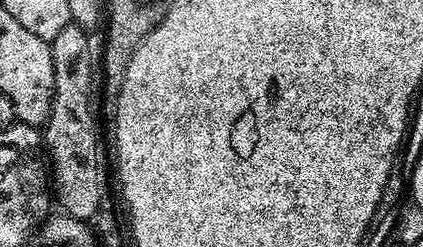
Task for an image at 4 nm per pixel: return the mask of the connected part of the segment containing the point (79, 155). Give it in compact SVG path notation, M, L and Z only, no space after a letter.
M72 22L65 26L65 30L61 30L61 34L57 34L55 40L50 41L51 53L53 54L53 70L55 71L55 96L51 99L51 116L48 118L45 127L42 129L41 135L45 141L45 152L49 157L49 168L53 173L53 188L57 193L57 204L64 208L66 215L72 220L82 220L84 222L98 217L99 207L105 202L105 196L103 191L107 188L107 156L109 160L109 148L103 145L103 136L99 133L99 120L95 117L95 100L91 97L91 87L96 87L97 84L97 72L91 69L91 40L89 37L88 29L79 27L78 24Z

